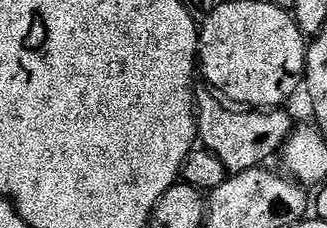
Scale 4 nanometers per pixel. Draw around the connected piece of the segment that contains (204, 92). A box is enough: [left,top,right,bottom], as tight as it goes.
[196,88,293,174]

